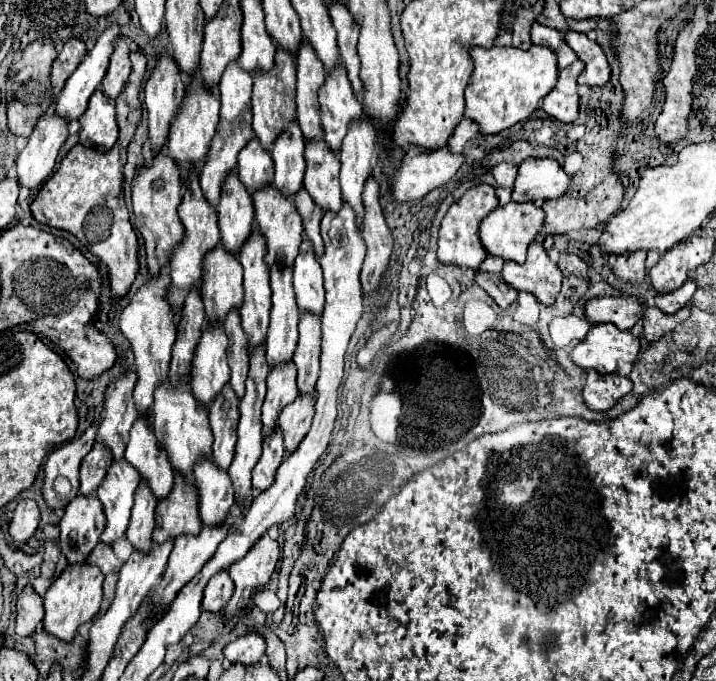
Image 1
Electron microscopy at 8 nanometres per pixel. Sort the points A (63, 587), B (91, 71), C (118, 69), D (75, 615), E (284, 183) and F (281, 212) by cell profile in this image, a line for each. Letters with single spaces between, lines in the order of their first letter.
A D
B
C
E
F

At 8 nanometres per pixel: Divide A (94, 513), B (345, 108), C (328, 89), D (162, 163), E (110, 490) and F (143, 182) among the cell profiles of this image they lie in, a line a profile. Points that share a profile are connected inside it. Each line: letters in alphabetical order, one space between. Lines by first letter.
A
B C
D F
E

